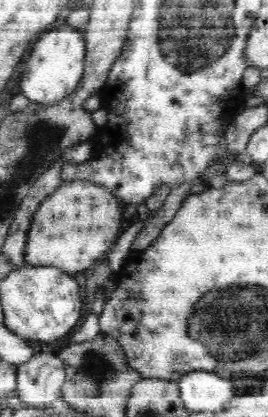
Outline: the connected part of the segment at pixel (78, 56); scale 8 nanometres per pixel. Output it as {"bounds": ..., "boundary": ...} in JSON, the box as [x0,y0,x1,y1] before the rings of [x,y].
{"bounds":[20,26,86,106],"boundary":[[[70,26],[52,30],[32,46],[28,60],[24,62],[24,72],[20,80],[20,92],[35,105],[53,106],[74,93],[82,80],[86,58],[85,33]]]}

